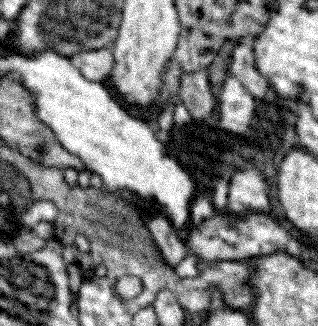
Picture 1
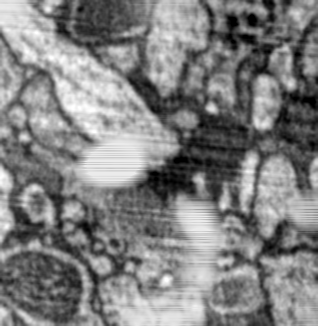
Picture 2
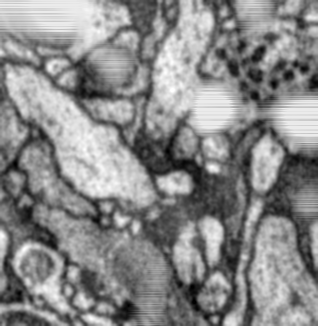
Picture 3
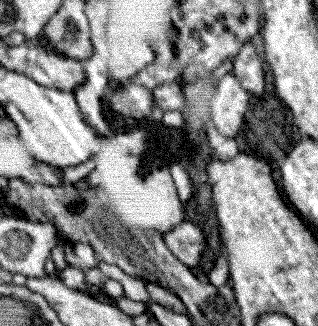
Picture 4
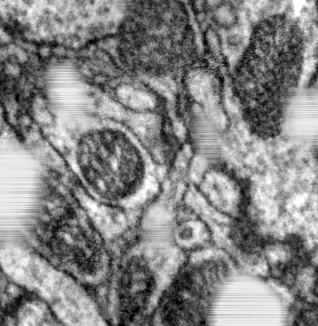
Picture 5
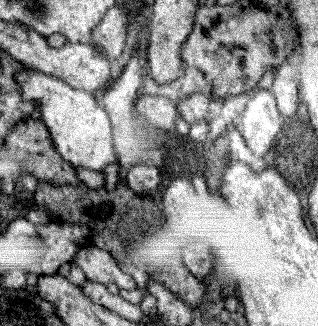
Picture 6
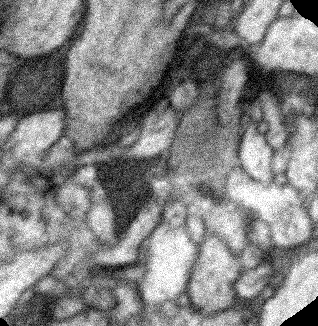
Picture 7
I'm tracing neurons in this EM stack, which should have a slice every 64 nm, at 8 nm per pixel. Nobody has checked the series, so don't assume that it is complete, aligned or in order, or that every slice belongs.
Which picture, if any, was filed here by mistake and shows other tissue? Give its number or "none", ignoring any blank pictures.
5

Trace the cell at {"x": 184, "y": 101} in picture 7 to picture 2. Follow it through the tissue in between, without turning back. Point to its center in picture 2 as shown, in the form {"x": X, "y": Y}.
{"x": 228, "y": 234}

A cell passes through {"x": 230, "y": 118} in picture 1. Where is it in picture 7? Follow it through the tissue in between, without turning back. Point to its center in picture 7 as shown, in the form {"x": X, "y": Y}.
{"x": 34, "y": 134}

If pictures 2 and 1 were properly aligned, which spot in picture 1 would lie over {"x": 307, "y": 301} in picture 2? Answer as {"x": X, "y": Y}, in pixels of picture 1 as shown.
{"x": 280, "y": 299}

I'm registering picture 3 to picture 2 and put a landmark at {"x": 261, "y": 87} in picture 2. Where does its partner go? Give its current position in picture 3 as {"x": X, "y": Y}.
{"x": 263, "y": 152}

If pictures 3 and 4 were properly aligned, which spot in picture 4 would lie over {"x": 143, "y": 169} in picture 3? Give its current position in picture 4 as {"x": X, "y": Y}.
{"x": 109, "y": 133}

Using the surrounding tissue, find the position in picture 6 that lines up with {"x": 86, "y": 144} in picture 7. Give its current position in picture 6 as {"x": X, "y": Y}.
{"x": 220, "y": 149}

